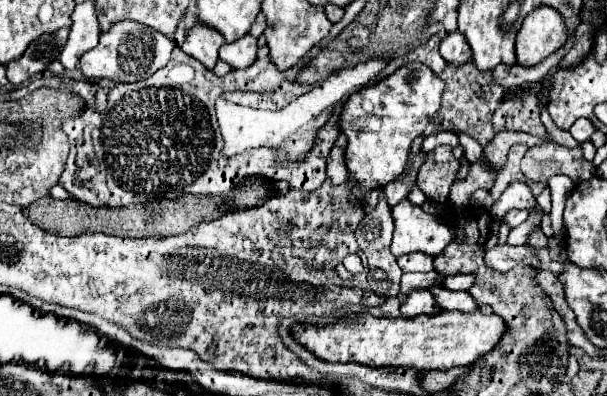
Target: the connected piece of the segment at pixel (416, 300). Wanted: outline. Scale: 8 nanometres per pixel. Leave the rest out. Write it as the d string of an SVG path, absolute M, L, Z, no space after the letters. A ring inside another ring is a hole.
M426 288L412 292L404 300L404 304L400 304L402 318L414 318L414 316L420 316L420 314L432 316L432 314L438 314L438 312L440 312L440 306L434 302L434 296Z

